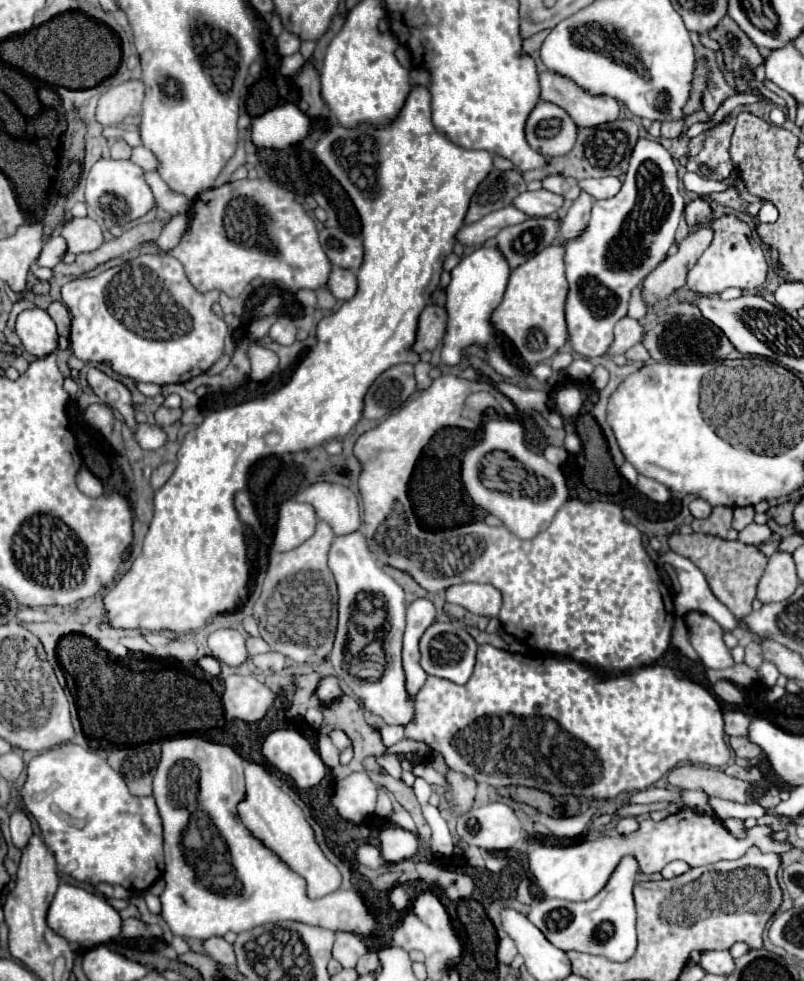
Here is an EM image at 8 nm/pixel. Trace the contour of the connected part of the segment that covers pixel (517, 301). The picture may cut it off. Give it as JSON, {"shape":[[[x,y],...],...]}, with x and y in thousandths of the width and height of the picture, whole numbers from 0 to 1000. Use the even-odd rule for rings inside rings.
{"shape":[[[685,250],[675,254],[650,270],[636,276],[633,291],[623,311],[611,321],[611,331],[628,339],[653,370],[658,374],[688,364],[700,350],[705,348],[703,333],[703,303],[705,303],[705,286],[703,286],[703,270],[700,270],[700,254],[698,250]]]}

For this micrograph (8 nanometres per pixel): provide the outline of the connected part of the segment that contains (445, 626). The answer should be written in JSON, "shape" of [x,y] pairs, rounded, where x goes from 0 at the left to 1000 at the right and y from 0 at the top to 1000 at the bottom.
{"shape":[[[561,633],[561,635],[539,635],[526,645],[524,655],[521,655],[521,664],[524,664],[521,678],[526,680],[526,684],[531,688],[556,692],[556,694],[563,694],[568,698],[578,698],[583,694],[586,686],[588,686],[593,655],[578,643],[578,639],[573,635],[568,635],[568,633]]]}

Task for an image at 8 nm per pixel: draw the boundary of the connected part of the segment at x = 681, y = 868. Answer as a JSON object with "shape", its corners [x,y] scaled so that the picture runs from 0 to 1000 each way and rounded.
{"shape":[[[837,878],[837,880],[832,880],[832,882],[822,888],[822,892],[825,892],[827,896],[837,896],[837,894],[850,892],[852,888],[857,888],[857,882],[854,882],[852,878]]]}

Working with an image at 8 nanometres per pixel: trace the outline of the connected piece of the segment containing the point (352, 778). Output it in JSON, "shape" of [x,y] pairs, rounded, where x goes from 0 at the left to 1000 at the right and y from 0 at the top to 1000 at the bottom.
{"shape":[[[454,786],[437,788],[432,794],[419,798],[412,819],[427,835],[447,839],[451,833],[466,827],[469,800],[459,794]]]}

